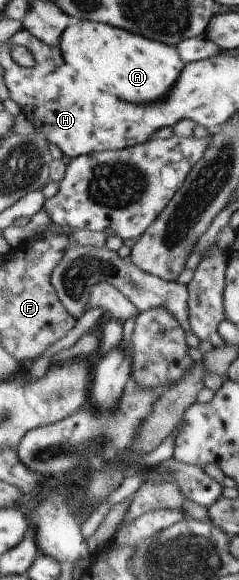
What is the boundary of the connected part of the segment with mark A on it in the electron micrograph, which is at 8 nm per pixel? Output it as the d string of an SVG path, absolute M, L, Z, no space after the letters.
M89 19L73 20L62 34L59 46L66 63L72 63L74 69L78 69L88 81L92 81L102 91L112 92L112 95L135 104L153 104L163 100L175 88L187 64L180 57L177 47L109 23Z

